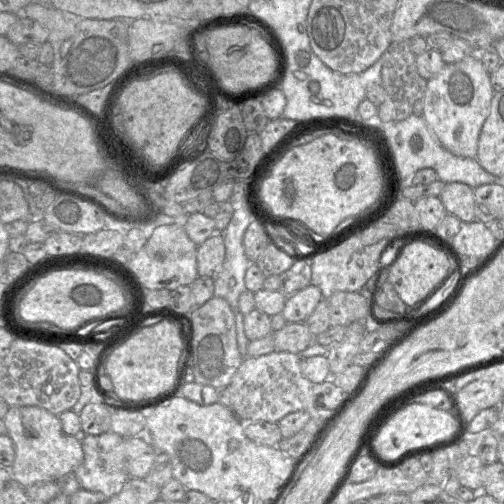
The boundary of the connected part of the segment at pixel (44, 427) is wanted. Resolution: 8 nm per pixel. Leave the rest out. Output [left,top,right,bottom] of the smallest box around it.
[3,406,83,487]

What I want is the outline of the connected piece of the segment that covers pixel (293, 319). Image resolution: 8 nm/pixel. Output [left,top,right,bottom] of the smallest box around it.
[282,285,323,323]

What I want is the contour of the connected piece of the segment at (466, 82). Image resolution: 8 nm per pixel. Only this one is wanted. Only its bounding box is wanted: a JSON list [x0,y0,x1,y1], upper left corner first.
[422,56,493,158]

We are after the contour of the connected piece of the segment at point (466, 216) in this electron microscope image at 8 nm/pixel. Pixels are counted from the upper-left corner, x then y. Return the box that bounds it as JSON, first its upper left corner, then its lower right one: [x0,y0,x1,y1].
[439,182,476,223]

